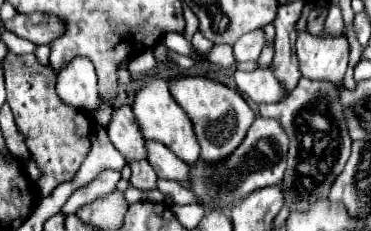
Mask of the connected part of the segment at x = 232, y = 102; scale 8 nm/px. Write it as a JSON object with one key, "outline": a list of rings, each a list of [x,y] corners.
{"outline":[[[180,77],[180,79],[172,79],[168,81],[170,93],[176,99],[176,103],[188,113],[194,131],[198,135],[202,153],[200,159],[204,163],[216,163],[216,161],[224,161],[224,157],[228,157],[228,153],[232,153],[232,149],[236,149],[236,145],[240,145],[240,141],[244,141],[246,137],[246,129],[252,125],[252,121],[256,119],[254,111],[248,107],[248,103],[240,97],[238,91],[206,79],[206,77]]]}

